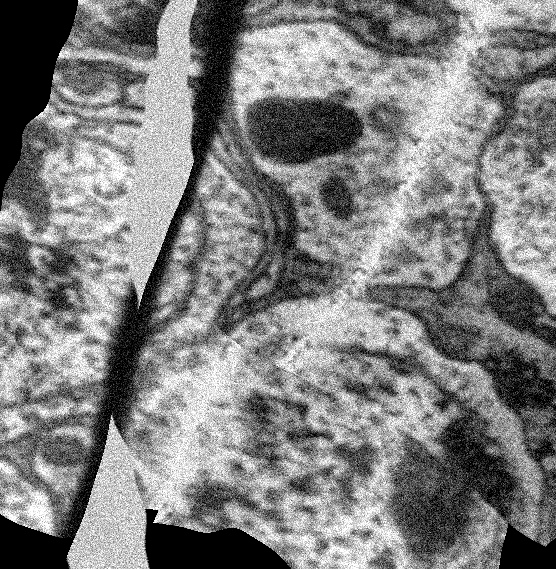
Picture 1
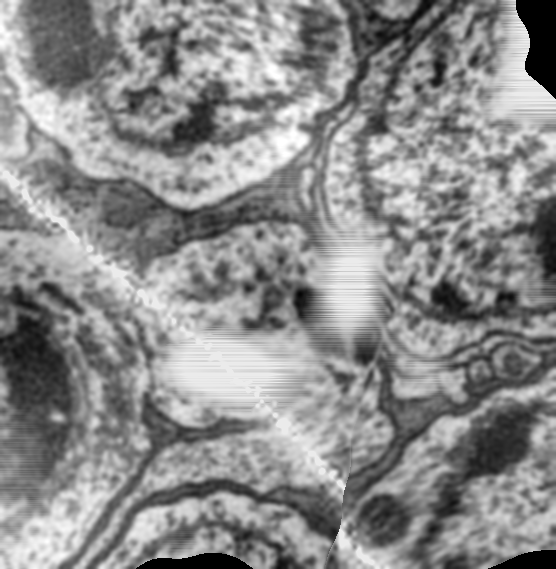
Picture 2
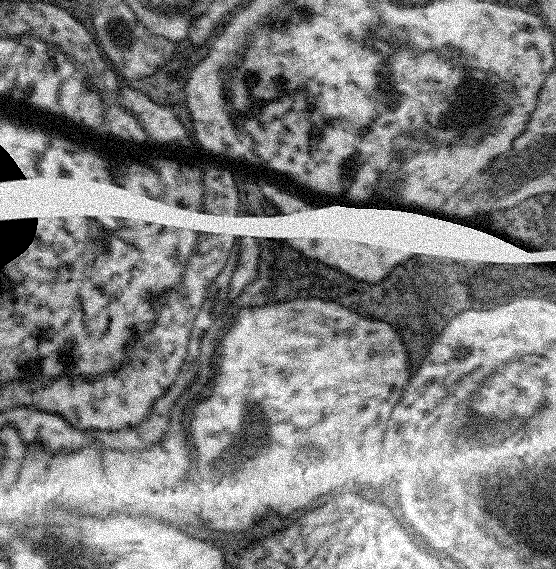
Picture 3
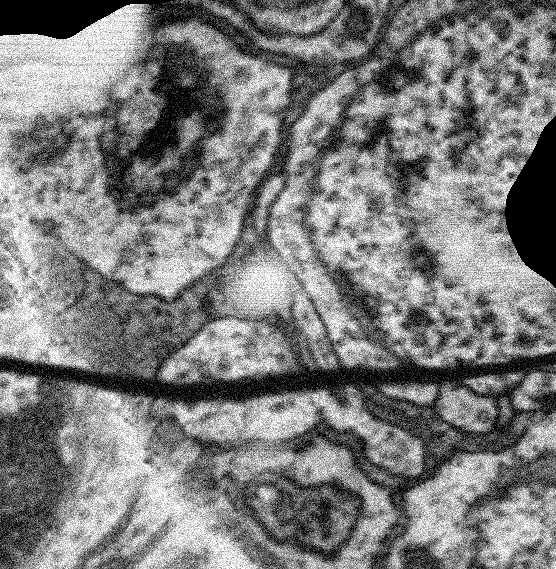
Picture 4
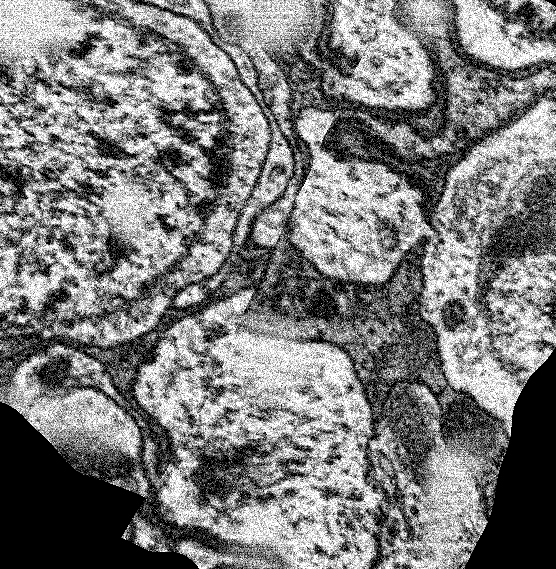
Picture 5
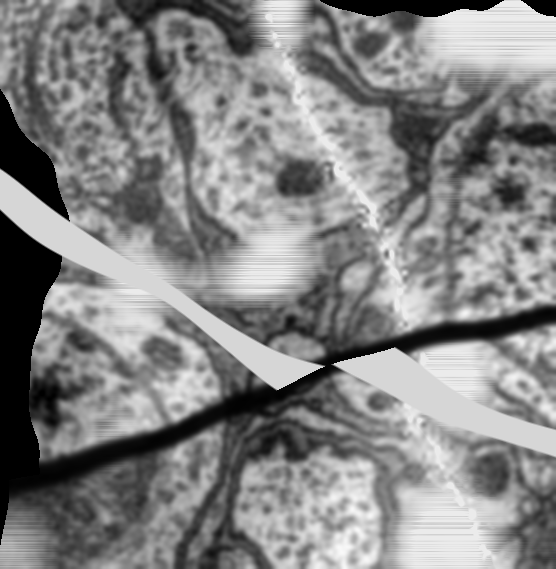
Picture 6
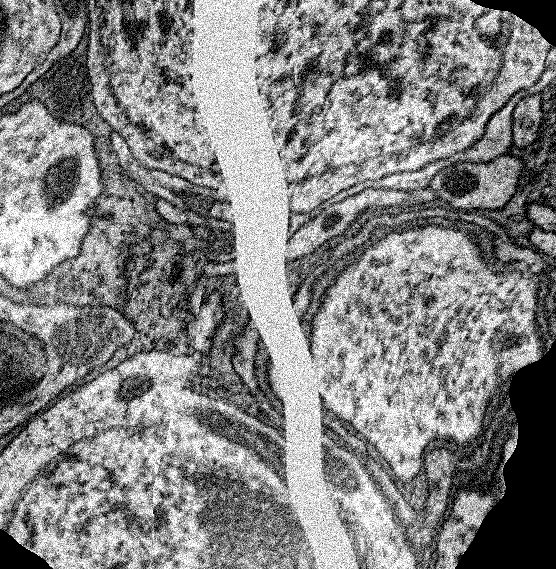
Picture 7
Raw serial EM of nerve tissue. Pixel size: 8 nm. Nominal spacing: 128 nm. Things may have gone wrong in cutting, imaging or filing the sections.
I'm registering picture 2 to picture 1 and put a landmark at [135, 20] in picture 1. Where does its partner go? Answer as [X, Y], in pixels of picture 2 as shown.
[525, 421]

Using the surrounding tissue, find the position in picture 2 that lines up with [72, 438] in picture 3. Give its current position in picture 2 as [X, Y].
[456, 368]

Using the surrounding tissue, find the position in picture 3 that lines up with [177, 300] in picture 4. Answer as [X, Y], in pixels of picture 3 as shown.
[351, 275]

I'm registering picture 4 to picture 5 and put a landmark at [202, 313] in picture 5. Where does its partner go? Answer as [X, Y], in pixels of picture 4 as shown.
[243, 192]

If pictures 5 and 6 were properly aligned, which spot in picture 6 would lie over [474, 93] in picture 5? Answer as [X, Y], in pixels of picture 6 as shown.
[230, 542]

